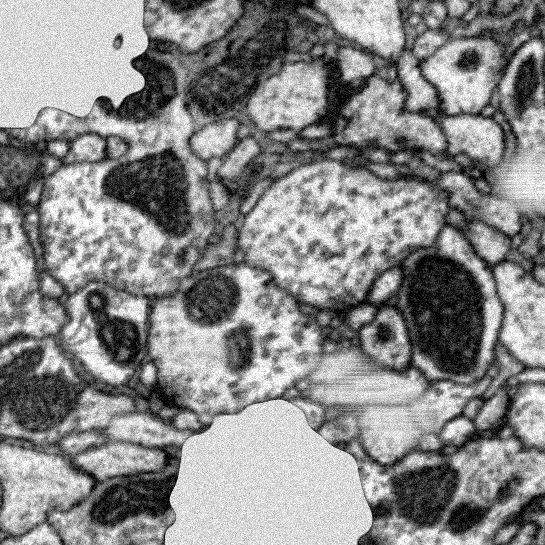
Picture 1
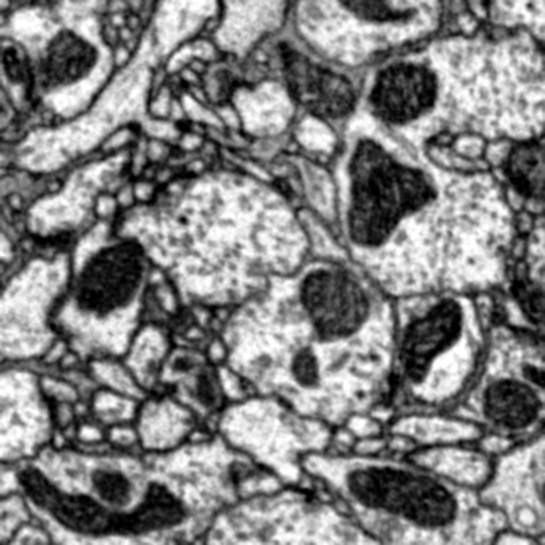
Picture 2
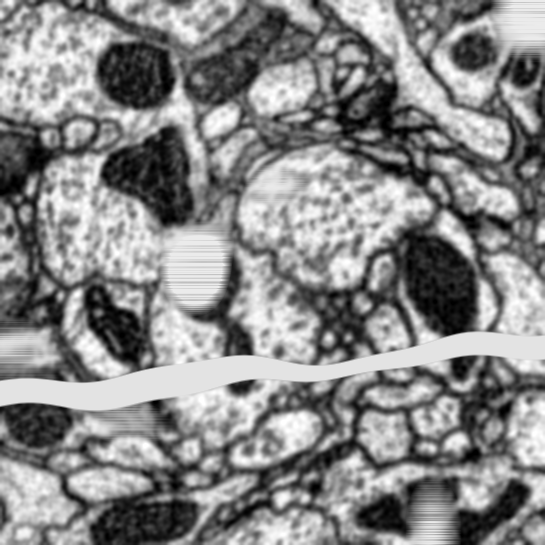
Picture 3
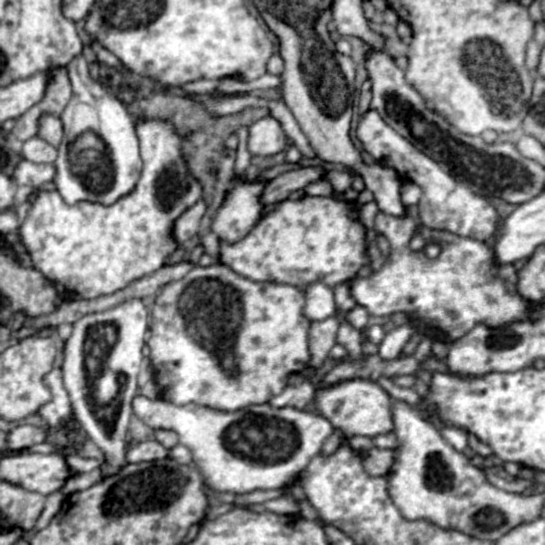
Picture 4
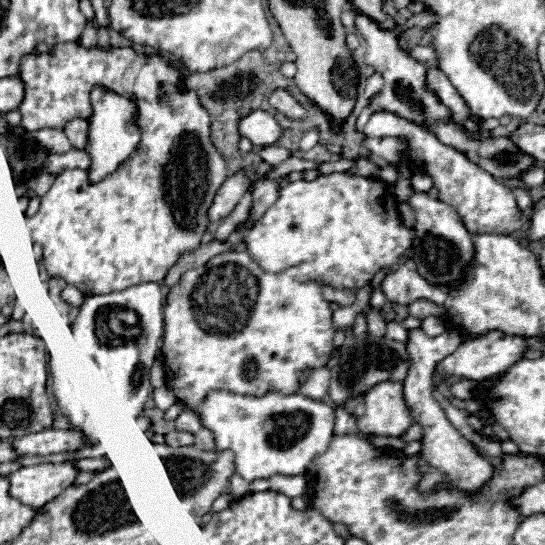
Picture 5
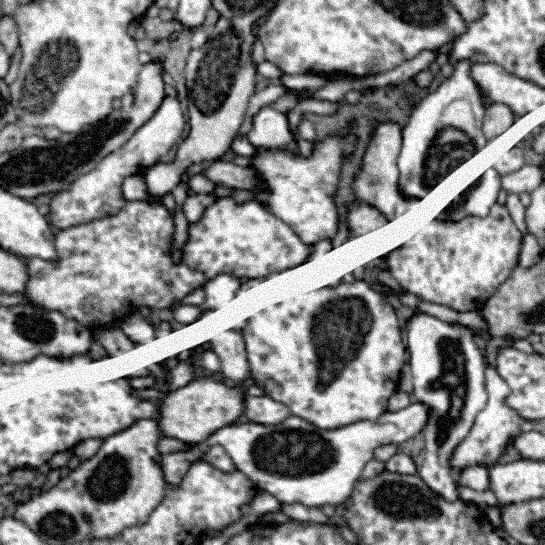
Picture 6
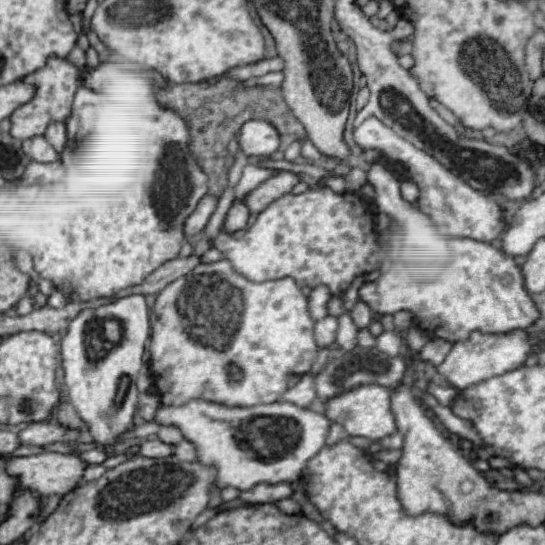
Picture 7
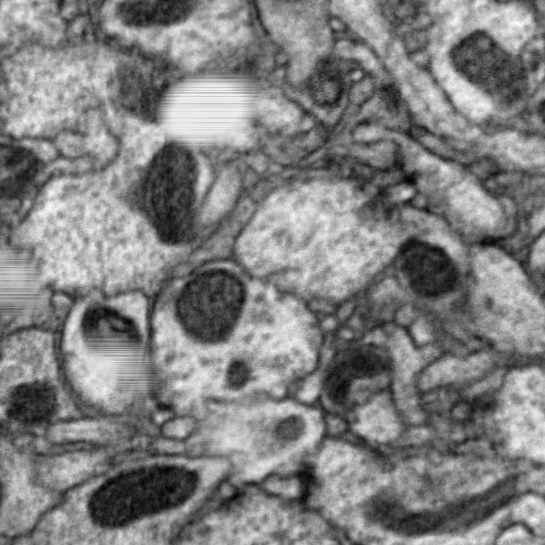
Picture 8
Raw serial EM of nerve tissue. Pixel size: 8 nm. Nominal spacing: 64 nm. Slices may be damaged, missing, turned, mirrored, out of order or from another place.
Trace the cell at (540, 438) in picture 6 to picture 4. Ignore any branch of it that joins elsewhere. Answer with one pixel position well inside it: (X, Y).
(26, 436)

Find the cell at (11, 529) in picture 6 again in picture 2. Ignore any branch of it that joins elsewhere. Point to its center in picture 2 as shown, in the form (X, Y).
(26, 538)

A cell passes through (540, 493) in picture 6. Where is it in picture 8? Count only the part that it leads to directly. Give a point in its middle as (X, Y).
(62, 472)

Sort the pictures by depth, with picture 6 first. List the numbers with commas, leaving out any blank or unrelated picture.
6, 4, 7, 5, 8, 2, 3, 1

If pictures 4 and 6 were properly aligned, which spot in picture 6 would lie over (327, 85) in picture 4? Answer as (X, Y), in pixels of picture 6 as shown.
(212, 76)

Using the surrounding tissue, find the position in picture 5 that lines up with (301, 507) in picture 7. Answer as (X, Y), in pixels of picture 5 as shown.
(306, 504)

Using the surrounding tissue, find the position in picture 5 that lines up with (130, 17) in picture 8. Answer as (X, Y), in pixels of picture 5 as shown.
(145, 9)

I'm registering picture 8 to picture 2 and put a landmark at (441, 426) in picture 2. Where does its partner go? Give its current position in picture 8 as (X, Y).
(103, 426)

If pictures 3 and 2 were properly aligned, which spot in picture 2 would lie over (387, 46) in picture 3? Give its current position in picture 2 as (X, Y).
(156, 55)

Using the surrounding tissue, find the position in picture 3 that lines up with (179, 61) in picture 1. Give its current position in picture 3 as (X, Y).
(177, 48)

